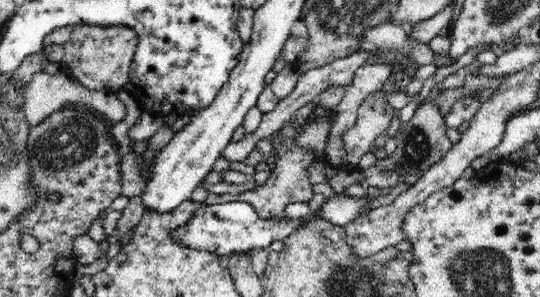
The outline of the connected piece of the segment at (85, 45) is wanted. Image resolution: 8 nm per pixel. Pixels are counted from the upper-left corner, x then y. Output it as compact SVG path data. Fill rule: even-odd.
M81 25L73 28L65 42L61 65L66 73L89 90L125 89L129 87L129 69L137 45L137 33L131 27Z

